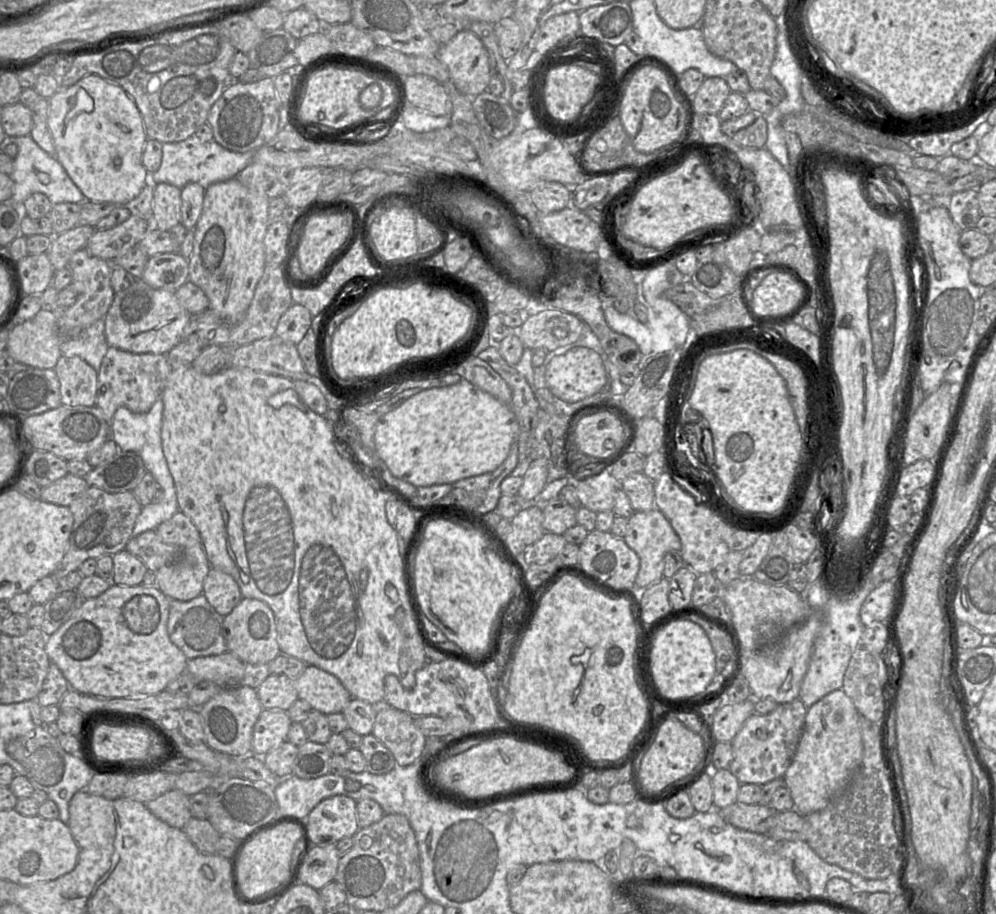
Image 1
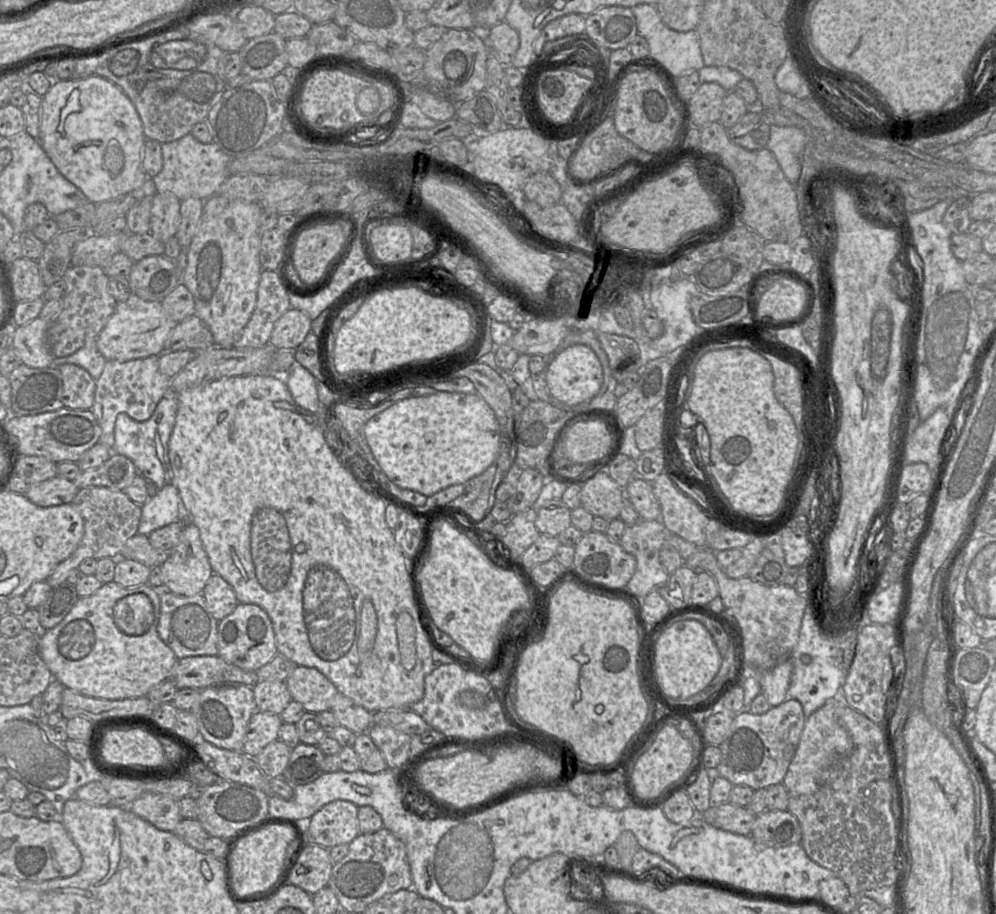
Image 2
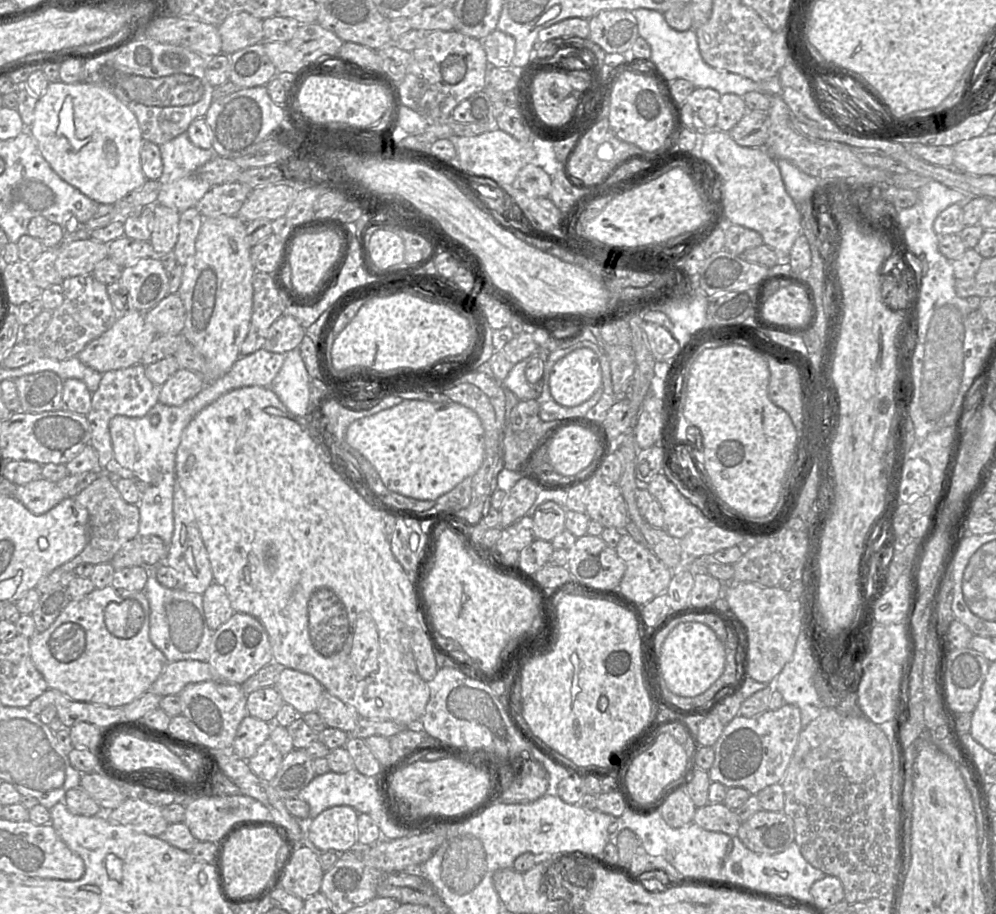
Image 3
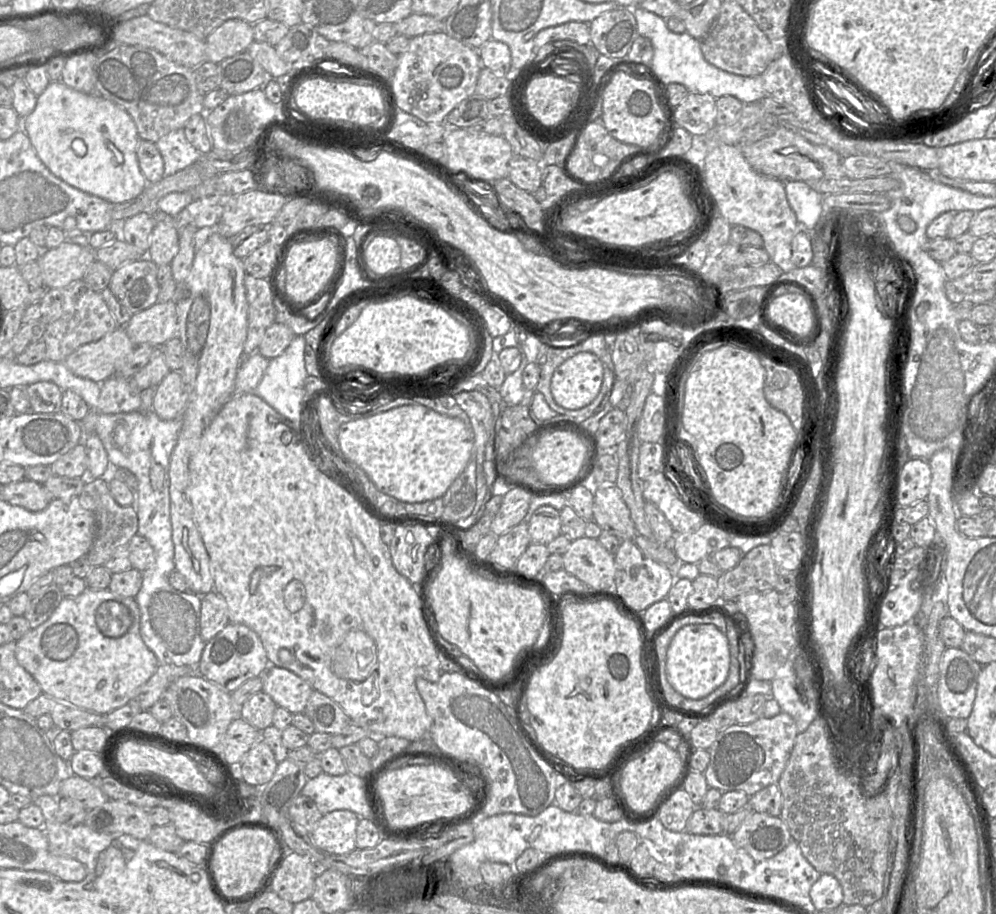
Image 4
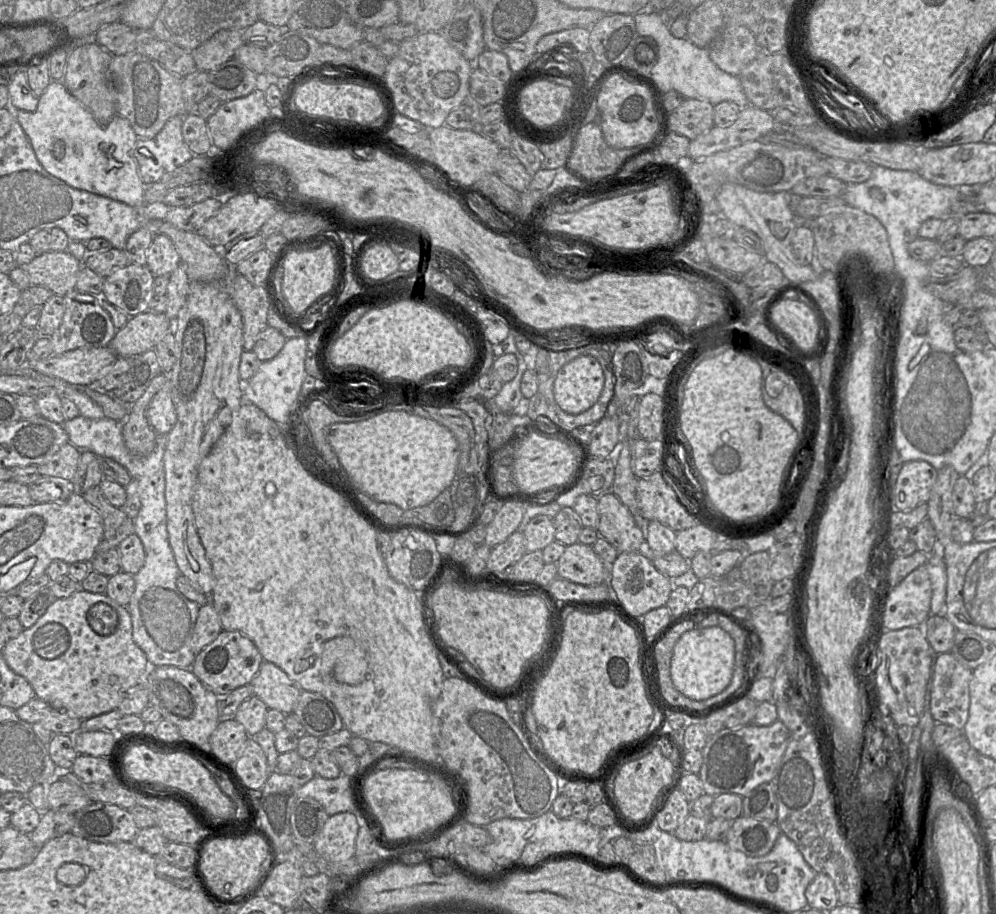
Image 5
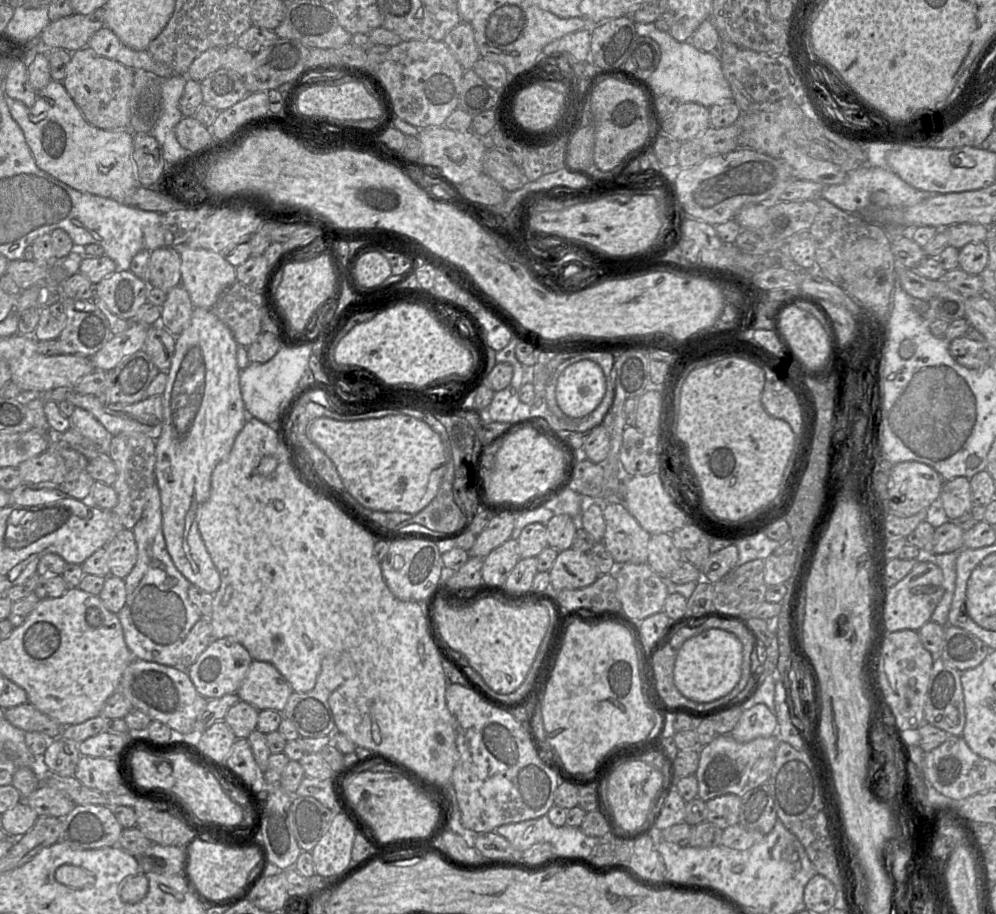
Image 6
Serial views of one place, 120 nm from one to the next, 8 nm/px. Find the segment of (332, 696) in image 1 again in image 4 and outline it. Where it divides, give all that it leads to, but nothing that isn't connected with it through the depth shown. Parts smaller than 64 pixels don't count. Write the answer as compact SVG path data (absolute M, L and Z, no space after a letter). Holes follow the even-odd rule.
M269 665L262 677L262 691L268 694L278 707L285 708L291 714L303 713L313 688L302 678L288 669Z

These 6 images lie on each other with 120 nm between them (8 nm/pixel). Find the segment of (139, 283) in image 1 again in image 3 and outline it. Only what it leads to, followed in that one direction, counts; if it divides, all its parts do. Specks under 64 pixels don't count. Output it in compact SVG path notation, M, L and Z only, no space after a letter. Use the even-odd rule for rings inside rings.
M129 309L119 315L107 331L88 343L76 356L83 364L101 374L138 364L150 343L157 337L154 329L146 322L144 313Z

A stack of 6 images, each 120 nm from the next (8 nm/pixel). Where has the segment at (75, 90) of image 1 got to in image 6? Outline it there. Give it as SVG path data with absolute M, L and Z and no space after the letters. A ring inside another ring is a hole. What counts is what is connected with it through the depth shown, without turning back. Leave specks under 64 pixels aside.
M51 80L36 92L32 107L26 107L18 100L9 100L8 107L24 134L38 168L77 191L120 203L126 195L141 186L132 161L133 133L129 129L103 130L91 125L62 82Z

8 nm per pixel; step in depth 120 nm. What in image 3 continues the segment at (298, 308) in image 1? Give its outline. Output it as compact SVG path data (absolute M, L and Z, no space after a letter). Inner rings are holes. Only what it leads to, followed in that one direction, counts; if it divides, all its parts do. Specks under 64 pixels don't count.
M282 315L268 329L263 348L274 353L287 353L299 348L305 328L291 315Z

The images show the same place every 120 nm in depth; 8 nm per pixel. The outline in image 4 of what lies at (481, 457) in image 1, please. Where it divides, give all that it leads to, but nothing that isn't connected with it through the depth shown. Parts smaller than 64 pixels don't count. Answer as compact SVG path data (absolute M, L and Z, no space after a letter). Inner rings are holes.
M421 404L403 405L341 425L340 454L362 468L383 493L418 503L443 497L473 456L470 424Z

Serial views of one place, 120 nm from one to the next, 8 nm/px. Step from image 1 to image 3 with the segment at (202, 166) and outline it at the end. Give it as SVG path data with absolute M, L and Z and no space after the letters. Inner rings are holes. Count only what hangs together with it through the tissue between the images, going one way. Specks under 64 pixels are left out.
M187 131L159 145L159 148L163 172L158 179L161 183L161 189L157 203L177 210L179 213L190 207L195 207L212 187L209 183L197 178L196 170L215 156L214 151L212 148L203 149L194 145L189 139Z

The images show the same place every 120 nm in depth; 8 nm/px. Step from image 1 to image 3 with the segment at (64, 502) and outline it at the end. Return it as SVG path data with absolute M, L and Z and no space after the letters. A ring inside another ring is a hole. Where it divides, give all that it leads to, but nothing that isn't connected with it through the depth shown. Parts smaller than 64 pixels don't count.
M40 477L27 484L17 485L14 497L32 513L39 515L48 512L66 495L57 483Z

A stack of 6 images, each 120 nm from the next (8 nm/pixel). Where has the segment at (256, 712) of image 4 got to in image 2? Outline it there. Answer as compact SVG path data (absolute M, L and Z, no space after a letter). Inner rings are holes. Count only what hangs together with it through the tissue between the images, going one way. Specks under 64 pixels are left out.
M285 681L257 682L253 686L257 710L280 715L292 700Z

